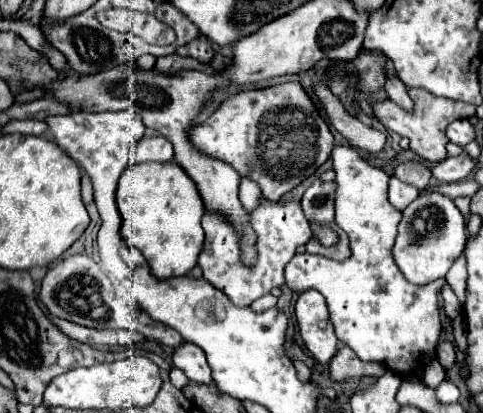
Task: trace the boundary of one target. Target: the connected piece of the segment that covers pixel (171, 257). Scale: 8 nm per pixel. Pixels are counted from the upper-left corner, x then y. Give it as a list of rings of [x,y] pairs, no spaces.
[[[176,161],[132,163],[120,177],[116,205],[124,219],[126,245],[134,245],[150,261],[156,277],[186,275],[196,265],[204,245],[204,229],[200,227],[204,203],[194,181]]]

